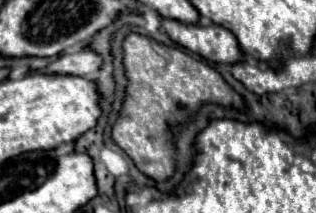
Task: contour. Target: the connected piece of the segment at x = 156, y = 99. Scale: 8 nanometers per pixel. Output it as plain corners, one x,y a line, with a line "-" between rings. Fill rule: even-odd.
127,34
123,40
123,66
125,66
125,100
117,122
111,128
113,142
135,162
135,166
149,178
161,182
175,172
175,148
167,124
185,122
187,114
197,110
201,102
243,108
241,96
203,60
187,52
165,46
141,34

